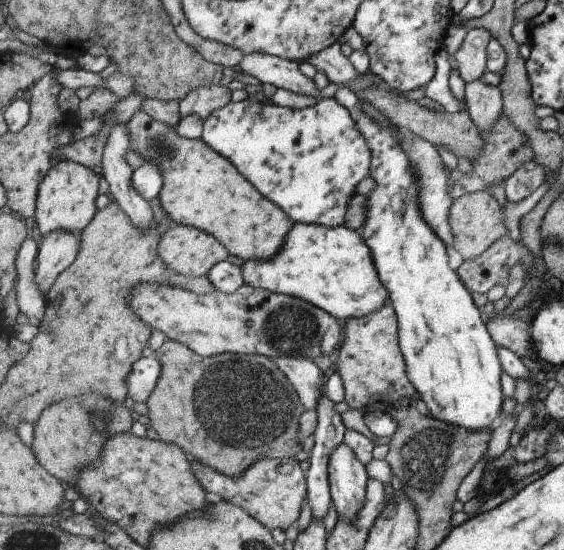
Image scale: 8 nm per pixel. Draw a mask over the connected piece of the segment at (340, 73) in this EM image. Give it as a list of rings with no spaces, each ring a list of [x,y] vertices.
[[[340,41],[304,61],[310,63],[316,72],[323,72],[330,83],[356,81],[362,77],[362,74],[352,64],[350,57],[342,54]]]

